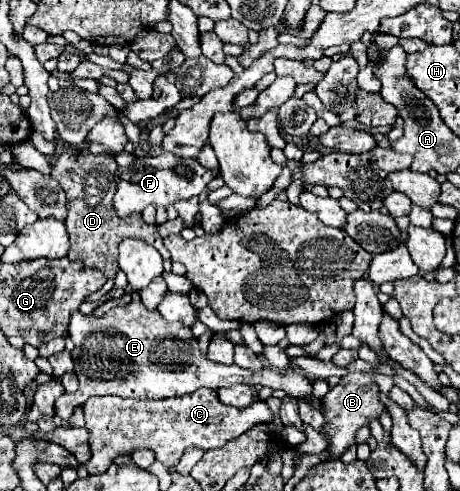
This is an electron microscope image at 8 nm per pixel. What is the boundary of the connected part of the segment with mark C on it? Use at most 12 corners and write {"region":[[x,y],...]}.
{"region":[[216,390],[168,400],[84,402],[92,458],[148,448],[176,466],[272,422],[266,402],[220,404]]}

